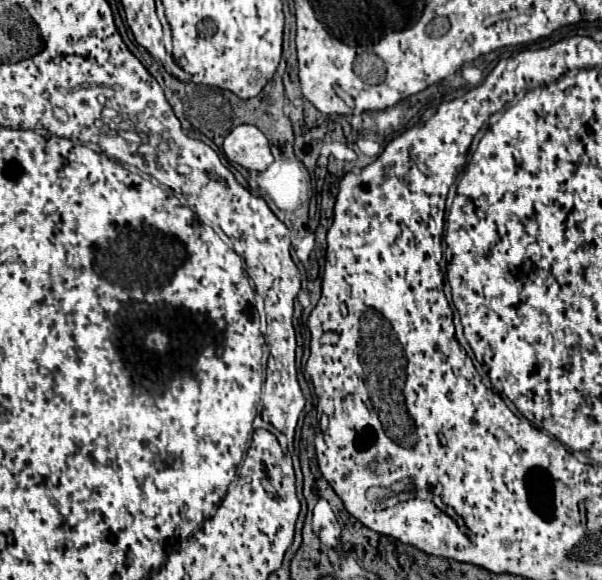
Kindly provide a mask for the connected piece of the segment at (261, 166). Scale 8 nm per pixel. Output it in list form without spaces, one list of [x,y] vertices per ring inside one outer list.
[[[240,125],[224,139],[224,153],[248,171],[266,171],[274,161],[266,135],[254,125]]]

